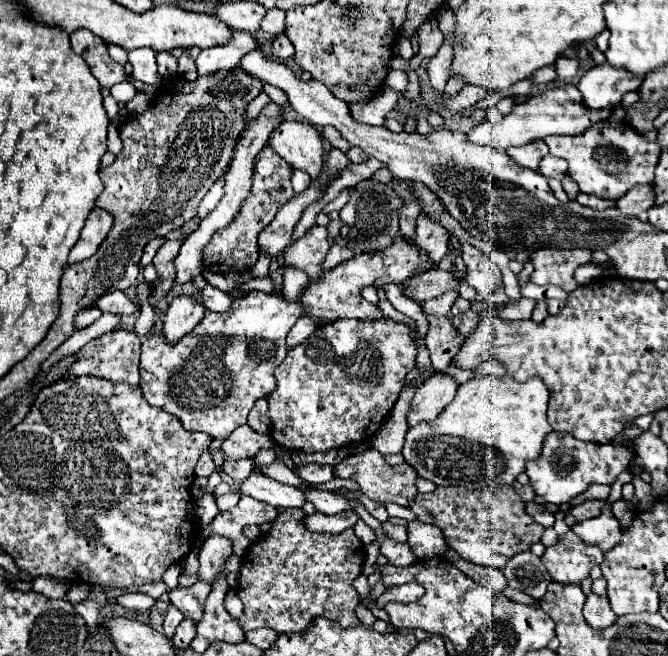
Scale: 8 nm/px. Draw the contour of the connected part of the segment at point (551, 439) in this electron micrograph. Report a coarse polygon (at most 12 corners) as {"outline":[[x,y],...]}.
{"outline":[[643,430],[621,444],[549,432],[527,476],[549,504],[573,502],[591,484],[613,484],[635,458]]}

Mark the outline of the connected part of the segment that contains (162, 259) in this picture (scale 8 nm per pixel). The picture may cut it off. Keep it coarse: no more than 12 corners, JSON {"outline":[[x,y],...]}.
{"outline":[[181,240],[165,242],[153,258],[159,280],[155,302],[175,286],[175,256]]}

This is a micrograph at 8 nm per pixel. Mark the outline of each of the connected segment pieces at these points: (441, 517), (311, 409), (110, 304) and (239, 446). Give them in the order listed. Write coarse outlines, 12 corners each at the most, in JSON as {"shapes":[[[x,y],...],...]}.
{"shapes":[[[437,486],[411,510],[499,568],[541,540],[511,486]],[[391,318],[337,320],[269,394],[285,450],[379,432],[417,358]],[[123,292],[99,298],[99,308],[117,316],[137,312]],[[239,426],[223,442],[225,460],[255,458],[273,448],[265,434]]]}

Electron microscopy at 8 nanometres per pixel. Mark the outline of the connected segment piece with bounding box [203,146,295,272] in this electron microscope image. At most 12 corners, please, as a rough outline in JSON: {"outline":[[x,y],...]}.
{"outline":[[265,146],[251,194],[203,248],[203,268],[245,272],[257,236],[293,196],[291,164]]}

